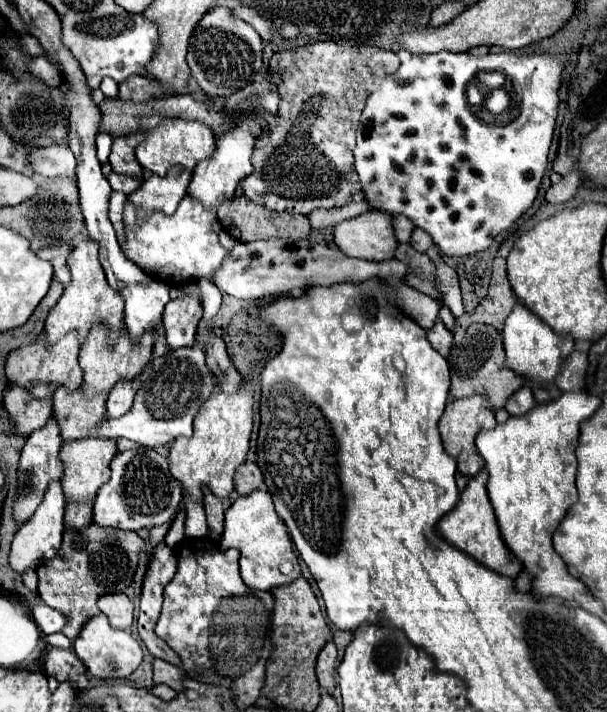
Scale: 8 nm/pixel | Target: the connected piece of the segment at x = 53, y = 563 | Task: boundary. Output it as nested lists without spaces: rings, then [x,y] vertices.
[[[91,523],[87,529],[63,533],[63,543],[59,553],[37,567],[39,575],[39,597],[59,613],[67,617],[61,633],[71,641],[77,639],[81,627],[99,613],[97,599],[107,593],[125,591],[133,581],[139,553],[143,549],[143,539],[137,533],[103,529]]]

